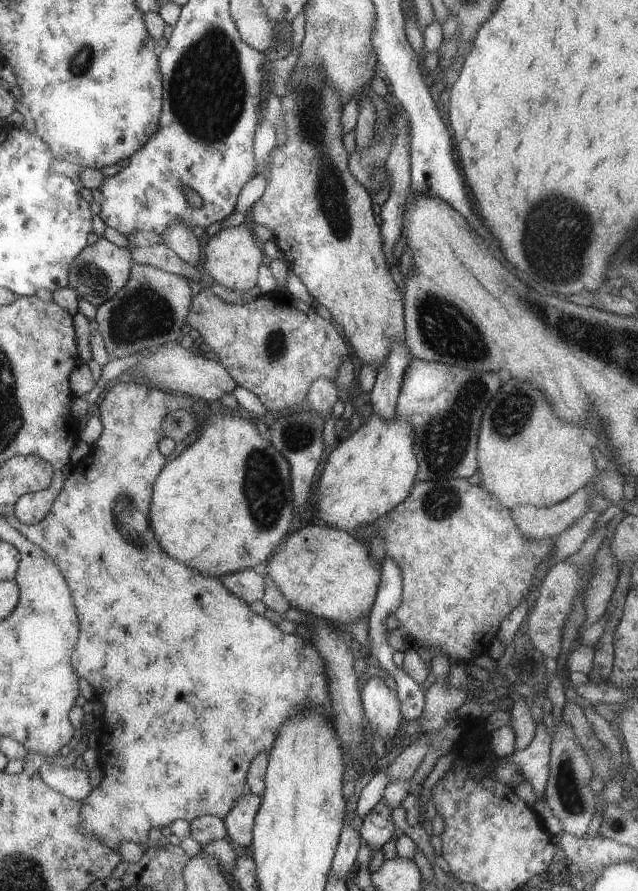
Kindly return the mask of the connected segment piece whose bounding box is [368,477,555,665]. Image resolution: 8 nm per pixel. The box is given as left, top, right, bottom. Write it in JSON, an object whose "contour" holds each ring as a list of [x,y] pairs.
{"contour":[[[428,479],[428,480],[415,480],[412,484],[411,490],[408,492],[407,497],[391,508],[387,514],[375,518],[375,522],[369,524],[371,528],[371,539],[379,538],[379,546],[383,550],[383,556],[389,556],[401,570],[401,602],[399,608],[393,612],[399,625],[408,635],[409,647],[425,642],[427,646],[435,648],[439,655],[447,658],[449,661],[462,662],[464,665],[470,662],[475,657],[480,657],[487,653],[492,641],[496,639],[497,630],[499,630],[500,623],[503,618],[523,600],[523,594],[529,588],[529,582],[533,578],[534,568],[541,564],[541,560],[549,554],[549,550],[553,548],[555,538],[543,538],[543,540],[527,540],[521,536],[521,532],[517,530],[517,526],[513,524],[509,512],[505,506],[501,506],[497,502],[497,498],[493,498],[487,490],[478,486],[471,486],[466,479]]]}

